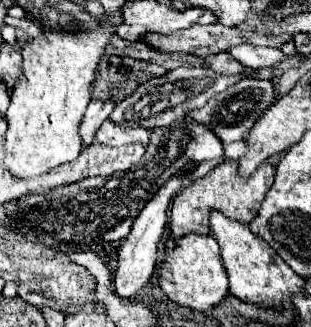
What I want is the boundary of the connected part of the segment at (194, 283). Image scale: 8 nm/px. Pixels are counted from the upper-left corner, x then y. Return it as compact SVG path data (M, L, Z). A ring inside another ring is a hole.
M188 233L172 241L172 249L164 253L158 275L160 289L178 305L186 305L196 311L210 309L228 297L228 277L220 259L220 249L214 237Z

